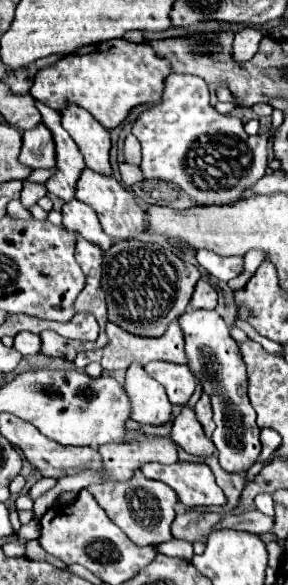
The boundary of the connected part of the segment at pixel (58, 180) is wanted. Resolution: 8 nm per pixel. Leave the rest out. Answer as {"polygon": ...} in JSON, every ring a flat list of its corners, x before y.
{"polygon":[[35,101,37,109,41,111,43,125,53,133,55,141,55,173,45,181,45,187,61,197,63,201,71,201,75,195,75,183,79,179,79,173,85,167,85,161,81,157,81,151,77,149,75,141,69,137,69,133,61,127,61,115,55,109,45,107,45,103]]}

